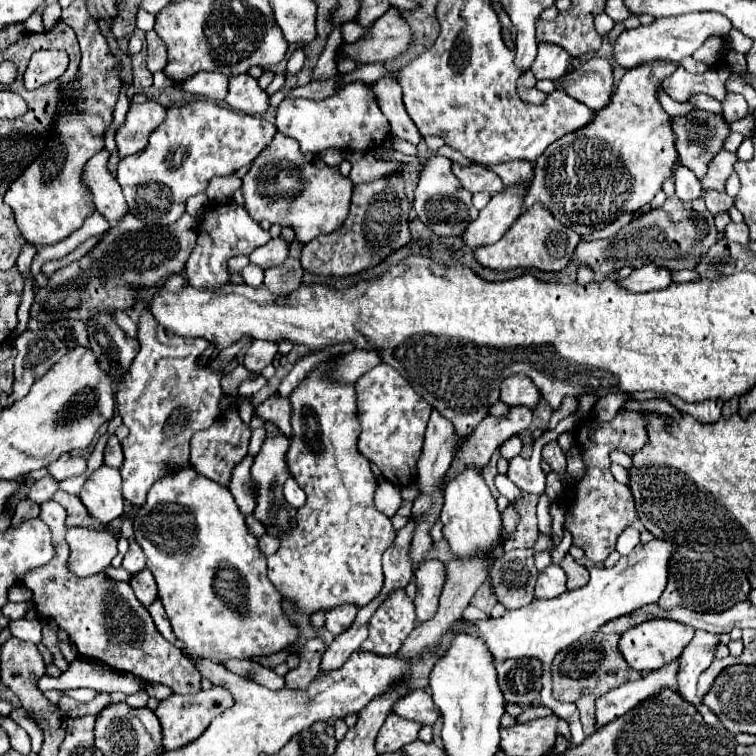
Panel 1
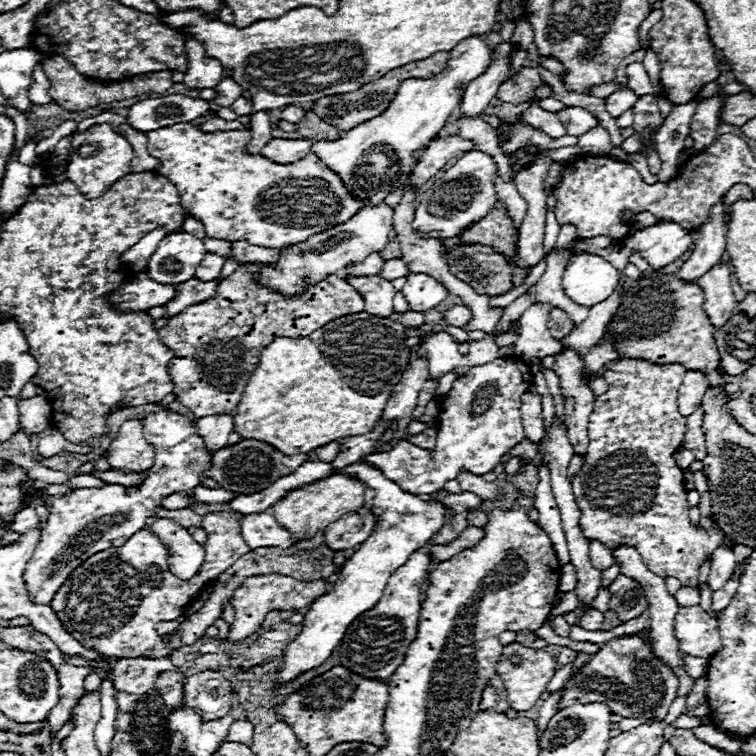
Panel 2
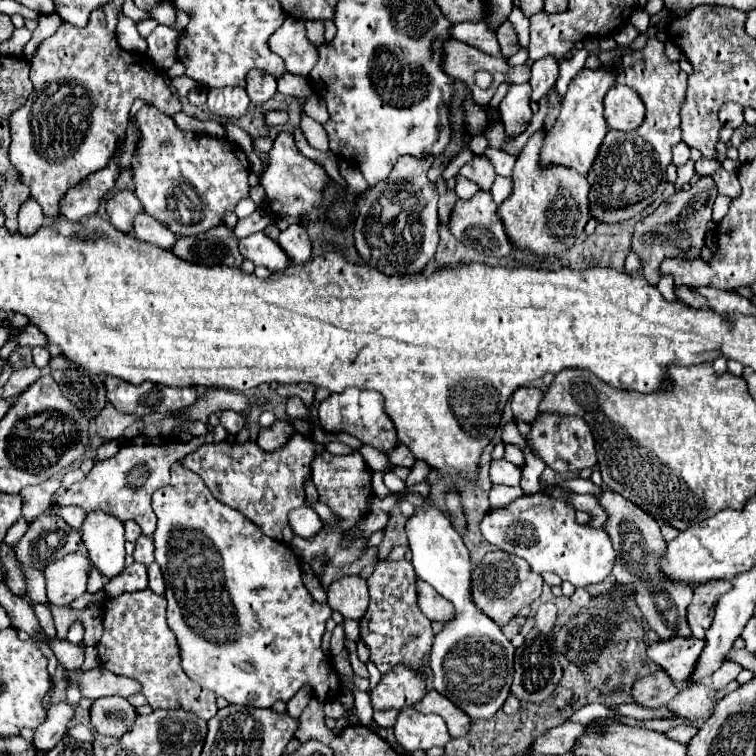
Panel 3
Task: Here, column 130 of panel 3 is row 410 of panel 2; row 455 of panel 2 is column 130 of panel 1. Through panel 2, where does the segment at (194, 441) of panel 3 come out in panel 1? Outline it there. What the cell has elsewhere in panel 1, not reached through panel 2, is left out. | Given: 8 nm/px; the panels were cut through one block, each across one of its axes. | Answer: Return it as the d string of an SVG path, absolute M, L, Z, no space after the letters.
M148 310L142 312L138 328L140 352L118 384L122 390L116 392L116 406L124 424L130 428L130 434L122 440L122 494L132 506L140 508L146 502L148 490L160 478L170 476L188 464L188 442L192 434L210 428L220 416L220 378L228 374L232 366L226 366L220 372L198 368L196 358L208 348L208 342L202 338L176 338L174 334L164 334L164 330L152 322Z

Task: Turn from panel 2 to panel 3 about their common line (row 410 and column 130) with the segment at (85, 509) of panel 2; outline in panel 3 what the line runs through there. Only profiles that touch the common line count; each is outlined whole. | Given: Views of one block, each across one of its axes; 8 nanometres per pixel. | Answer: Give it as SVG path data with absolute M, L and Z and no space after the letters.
M142 106L136 114L136 124L140 128L140 142L138 150L134 152L130 160L130 172L134 178L134 194L142 204L142 210L168 226L174 234L180 236L194 236L210 230L212 226L222 224L222 216L228 210L234 210L234 206L248 196L250 184L250 164L242 148L228 138L216 138L216 136L198 136L198 132L180 130L172 116L156 110L154 106Z

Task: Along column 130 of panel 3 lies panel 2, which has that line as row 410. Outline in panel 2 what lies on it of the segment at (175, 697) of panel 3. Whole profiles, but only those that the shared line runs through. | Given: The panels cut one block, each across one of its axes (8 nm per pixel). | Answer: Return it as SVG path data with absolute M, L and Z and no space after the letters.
M618 360L610 364L610 368L604 372L608 392L596 396L594 400L594 410L588 424L588 454L578 478L572 482L572 490L582 512L580 528L588 540L602 540L602 544L606 544L610 550L616 544L634 546L644 564L656 576L676 576L682 586L696 586L700 562L706 556L710 558L718 544L728 542L728 538L718 528L706 532L700 526L692 526L688 520L684 472L674 460L674 452L682 446L686 434L686 416L678 412L676 404L684 374L686 368L682 364L650 364L648 360Z

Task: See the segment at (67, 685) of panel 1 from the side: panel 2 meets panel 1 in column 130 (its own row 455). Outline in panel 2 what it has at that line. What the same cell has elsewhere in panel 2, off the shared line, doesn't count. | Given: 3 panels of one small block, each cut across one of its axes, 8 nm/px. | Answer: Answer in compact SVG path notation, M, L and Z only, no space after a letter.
M680 448L674 458L676 458L676 464L678 464L682 470L686 470L686 468L690 468L690 464L694 462L694 452L692 452L692 450L686 450L686 448Z

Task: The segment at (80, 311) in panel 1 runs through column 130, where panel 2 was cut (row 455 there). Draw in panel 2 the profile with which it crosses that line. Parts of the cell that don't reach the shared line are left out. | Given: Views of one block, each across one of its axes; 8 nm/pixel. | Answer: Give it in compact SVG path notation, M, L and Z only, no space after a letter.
M242 440L238 444L226 446L222 450L218 450L212 458L212 472L208 474L208 478L214 478L222 488L236 492L236 494L254 494L260 492L264 488L268 488L274 480L288 476L290 472L294 472L298 466L302 466L308 460L308 454L292 454L286 456L278 450L274 450L274 446L266 444L266 442L258 442L258 440Z

